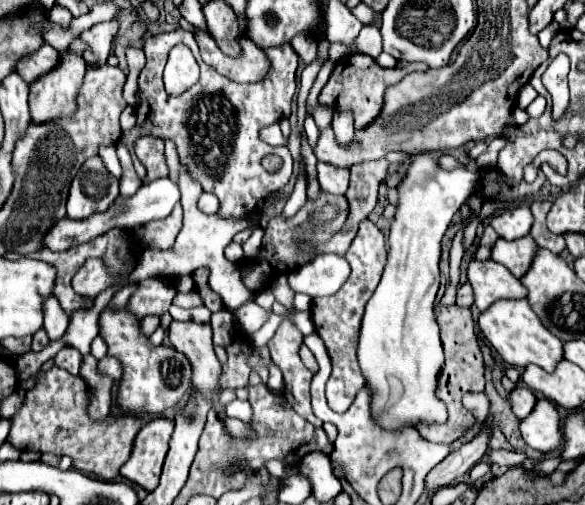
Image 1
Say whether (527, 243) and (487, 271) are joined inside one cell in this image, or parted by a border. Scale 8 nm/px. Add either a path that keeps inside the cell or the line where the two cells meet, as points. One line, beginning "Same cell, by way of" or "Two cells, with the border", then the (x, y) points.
Two cells, with the border (490, 259), (503, 264), (516, 278), (520, 279)

